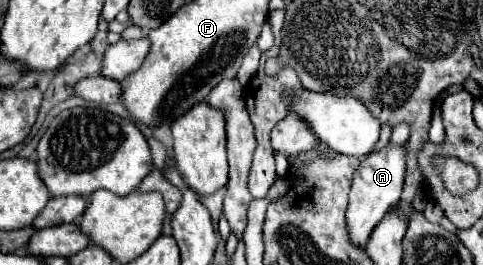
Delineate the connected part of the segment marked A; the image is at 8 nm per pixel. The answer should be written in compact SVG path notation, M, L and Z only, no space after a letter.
M385 145L379 153L361 161L359 169L355 171L351 193L349 193L349 207L347 207L347 231L351 243L359 249L365 249L371 231L377 223L385 217L389 207L399 201L403 191L403 177L405 177L405 147L391 147Z

